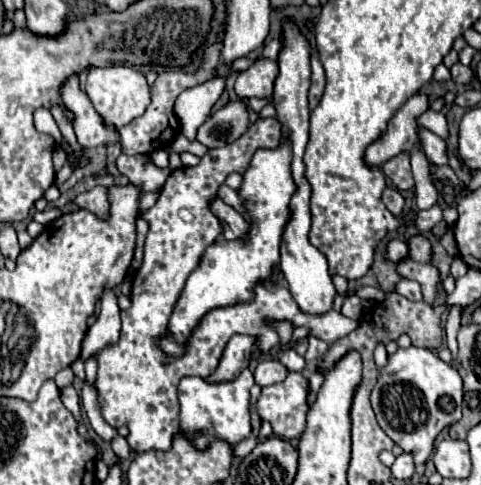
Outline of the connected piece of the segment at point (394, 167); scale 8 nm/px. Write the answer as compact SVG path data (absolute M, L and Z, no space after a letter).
M401 154L397 158L391 158L389 162L385 162L383 172L387 178L391 178L393 186L403 192L413 188L413 176L411 176L411 164L409 164L409 156Z

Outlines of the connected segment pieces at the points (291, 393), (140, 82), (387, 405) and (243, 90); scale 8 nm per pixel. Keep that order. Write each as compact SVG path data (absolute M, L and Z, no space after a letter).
M289 372L283 382L265 386L257 402L261 420L269 420L273 434L279 438L299 438L305 430L307 416L307 378Z
M113 66L113 68L93 68L87 74L85 92L95 108L95 112L103 118L107 126L113 126L115 130L127 126L133 118L141 116L145 108L151 104L151 94L145 76L131 68L131 66Z
M417 346L399 348L379 372L379 380L371 392L371 406L383 432L409 452L419 466L431 456L437 434L461 418L463 380L451 364L445 364L431 350Z
M259 58L237 76L235 92L239 98L253 98L253 96L271 98L275 78L277 78L277 62L269 58Z

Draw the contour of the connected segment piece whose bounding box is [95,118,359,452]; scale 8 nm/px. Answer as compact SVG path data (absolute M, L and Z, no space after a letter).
M257 118L249 132L237 142L209 150L201 162L193 168L177 168L167 178L165 186L159 192L157 204L143 214L149 222L149 232L145 238L145 256L141 268L135 274L131 288L131 306L121 312L121 338L117 344L105 348L99 356L97 372L97 394L101 400L101 414L105 422L113 428L127 424L129 428L129 446L135 452L145 450L169 450L173 436L179 430L179 400L177 400L177 382L183 376L201 376L211 374L223 354L225 344L235 334L245 334L255 338L255 350L251 354L257 360L263 352L269 352L279 344L277 332L265 324L265 318L285 318L295 326L307 326L313 336L323 338L327 344L333 344L337 338L353 332L357 320L345 318L335 310L325 314L307 314L293 300L285 284L253 288L253 300L239 302L231 306L221 306L209 310L197 328L191 330L187 342L183 344L185 352L181 356L169 356L161 350L161 338L169 338L169 314L181 296L183 284L189 274L197 268L201 254L211 246L221 234L221 220L209 210L209 202L217 196L219 186L231 172L245 174L253 154L259 148L275 150L283 140L283 130L277 118Z

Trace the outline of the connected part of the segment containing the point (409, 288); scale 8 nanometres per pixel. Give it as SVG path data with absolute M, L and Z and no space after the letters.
M401 280L397 286L395 286L395 292L409 298L409 300L421 300L421 286L415 282L415 280Z

